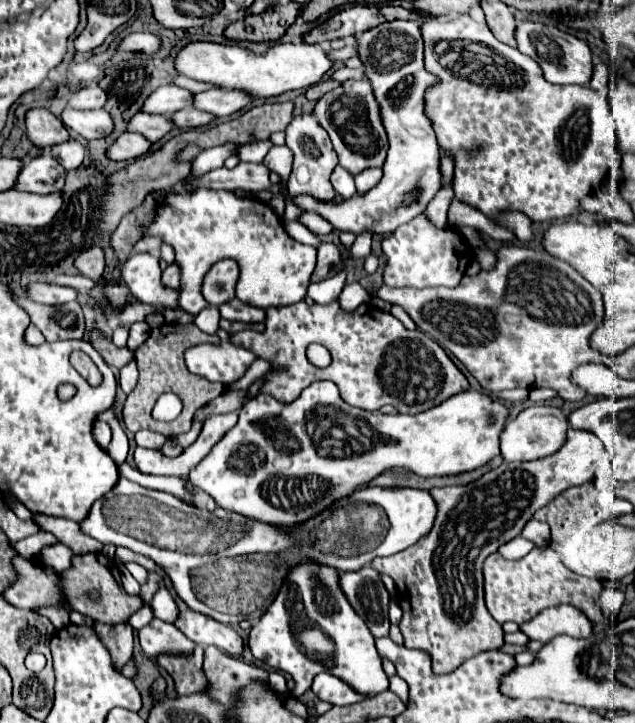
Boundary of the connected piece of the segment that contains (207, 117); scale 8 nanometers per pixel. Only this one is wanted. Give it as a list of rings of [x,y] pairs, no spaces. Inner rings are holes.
[[[189,107],[189,109],[181,109],[177,115],[173,115],[173,123],[179,129],[193,129],[193,127],[203,127],[209,125],[211,121],[215,121],[217,117],[211,113],[205,113],[197,107]]]

